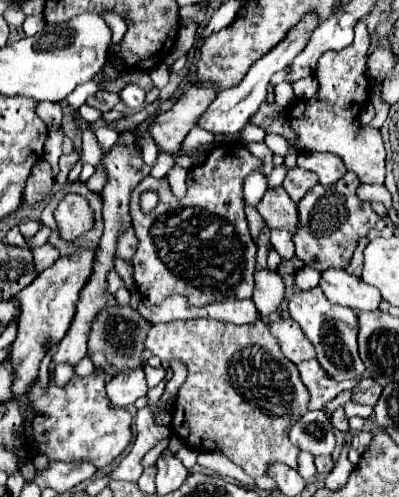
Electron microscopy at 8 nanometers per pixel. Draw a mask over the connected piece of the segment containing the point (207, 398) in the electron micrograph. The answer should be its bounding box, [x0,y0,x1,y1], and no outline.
[146,319,310,477]

